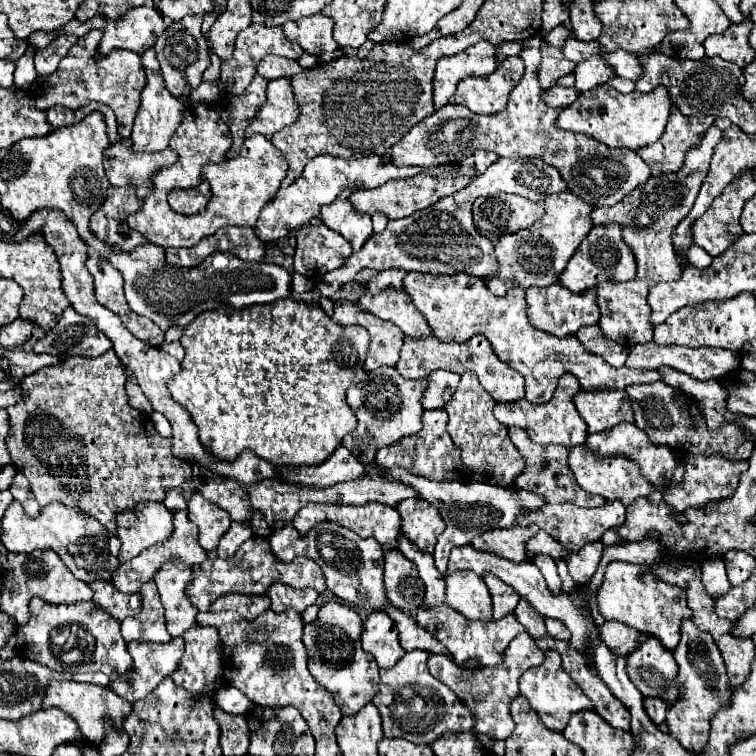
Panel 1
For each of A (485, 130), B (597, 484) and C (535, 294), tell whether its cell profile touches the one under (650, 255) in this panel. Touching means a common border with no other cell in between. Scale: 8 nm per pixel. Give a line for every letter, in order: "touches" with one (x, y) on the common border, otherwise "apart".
A: touches (624, 196)
B: apart
C: touches (598, 306)

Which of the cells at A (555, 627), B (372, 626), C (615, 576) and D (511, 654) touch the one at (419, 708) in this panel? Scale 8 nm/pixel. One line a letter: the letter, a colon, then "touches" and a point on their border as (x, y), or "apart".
A: apart
B: touches (395, 663)
C: apart
D: touches (452, 691)

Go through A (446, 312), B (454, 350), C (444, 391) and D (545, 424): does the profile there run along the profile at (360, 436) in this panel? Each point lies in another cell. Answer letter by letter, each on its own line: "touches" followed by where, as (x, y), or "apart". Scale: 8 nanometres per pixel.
A: apart
B: touches (408, 377)
C: touches (424, 394)
D: apart

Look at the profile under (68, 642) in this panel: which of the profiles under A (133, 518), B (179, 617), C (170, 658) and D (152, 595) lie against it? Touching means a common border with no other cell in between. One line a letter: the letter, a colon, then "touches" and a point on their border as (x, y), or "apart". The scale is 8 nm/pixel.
A: apart
B: apart
C: touches (132, 664)
D: touches (121, 634)

